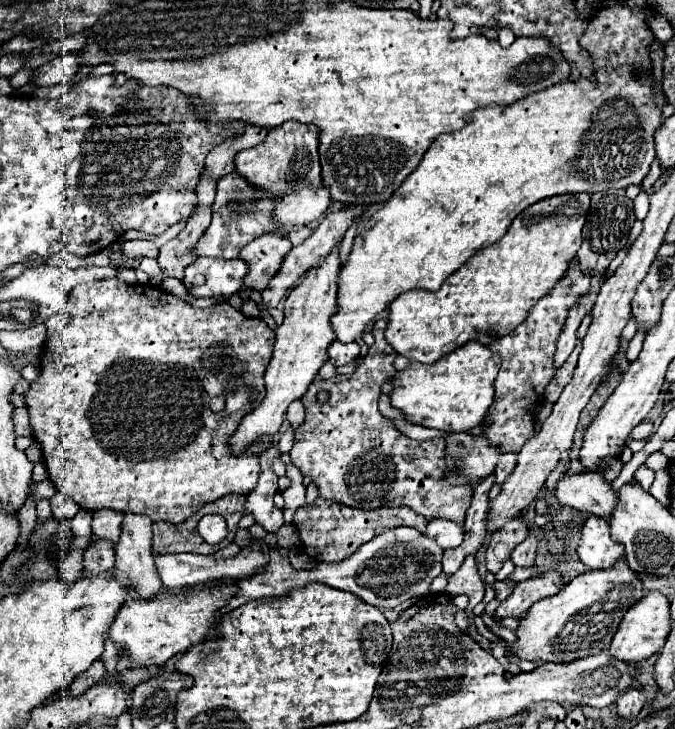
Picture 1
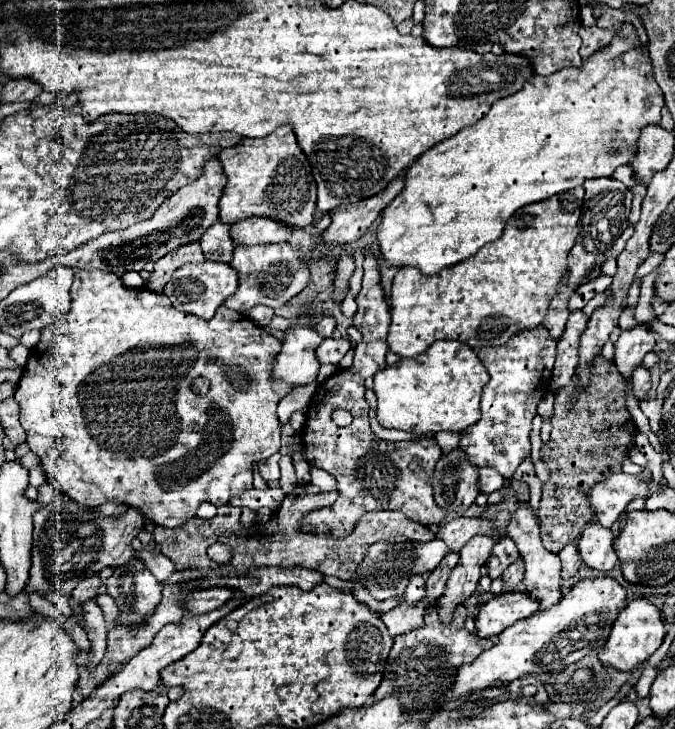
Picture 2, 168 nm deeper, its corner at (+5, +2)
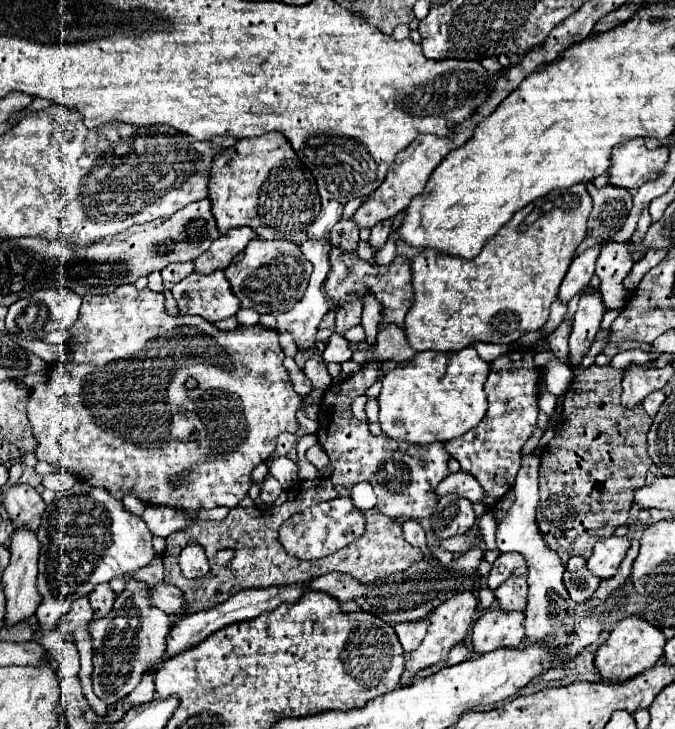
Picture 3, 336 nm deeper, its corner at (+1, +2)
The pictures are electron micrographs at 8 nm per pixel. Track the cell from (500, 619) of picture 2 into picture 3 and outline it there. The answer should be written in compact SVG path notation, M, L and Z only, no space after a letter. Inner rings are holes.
M490 609L472 627L472 645L478 653L488 653L498 647L518 647L524 633L524 611Z

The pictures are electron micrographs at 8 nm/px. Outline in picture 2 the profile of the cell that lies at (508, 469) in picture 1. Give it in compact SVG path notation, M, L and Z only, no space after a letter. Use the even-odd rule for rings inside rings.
M492 467L478 469L478 487L480 487L480 493L490 495L494 491L500 491L502 483L504 483L504 479L502 479L502 475L496 469L492 469Z

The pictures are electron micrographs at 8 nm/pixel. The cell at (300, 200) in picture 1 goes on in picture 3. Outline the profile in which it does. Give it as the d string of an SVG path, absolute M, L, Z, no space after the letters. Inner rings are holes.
M234 227L220 239L216 239L206 253L202 253L194 263L198 273L210 273L216 269L226 269L238 253L246 249L246 245L256 237L254 229L250 227Z

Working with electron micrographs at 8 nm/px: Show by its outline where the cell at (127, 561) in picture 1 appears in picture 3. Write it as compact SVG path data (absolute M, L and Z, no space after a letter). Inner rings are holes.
M128 577L124 591L116 597L110 615L90 625L94 643L94 693L112 705L128 695L142 679L142 675L156 667L164 653L164 637L168 635L168 615L152 605L152 591L144 581Z

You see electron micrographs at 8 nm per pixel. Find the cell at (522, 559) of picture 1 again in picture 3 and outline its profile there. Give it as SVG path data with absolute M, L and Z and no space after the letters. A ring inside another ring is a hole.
M510 575L496 591L496 599L500 603L500 609L514 611L514 609L526 609L526 593L528 583L524 575Z

